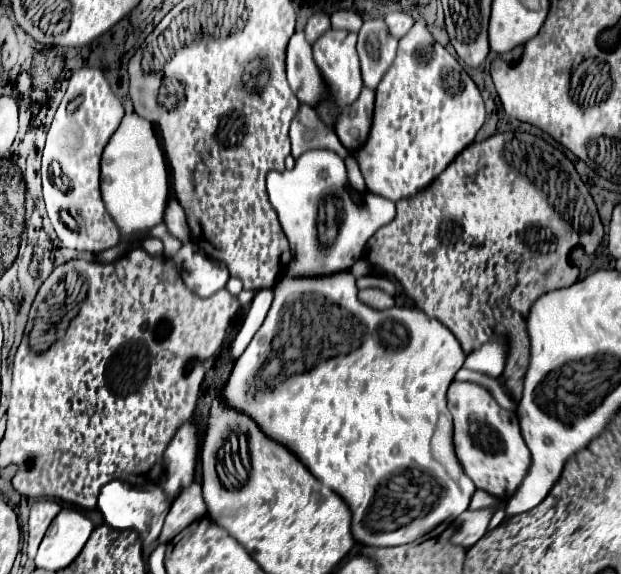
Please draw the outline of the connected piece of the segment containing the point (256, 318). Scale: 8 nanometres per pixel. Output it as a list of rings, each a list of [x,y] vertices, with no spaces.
[[[261,289],[261,291],[255,293],[255,299],[253,299],[249,311],[247,311],[245,321],[243,321],[243,327],[239,329],[239,333],[237,333],[237,337],[231,345],[233,359],[237,359],[243,353],[243,349],[247,347],[247,343],[251,341],[255,331],[261,327],[267,311],[271,307],[271,301],[273,301],[273,289]]]

